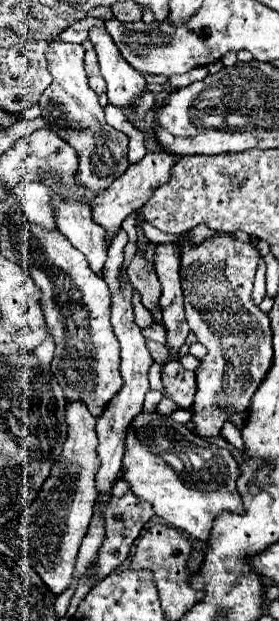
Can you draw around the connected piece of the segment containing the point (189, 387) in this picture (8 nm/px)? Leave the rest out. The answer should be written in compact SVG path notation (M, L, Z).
M177 358L169 360L163 366L163 386L165 386L165 396L173 398L181 408L189 408L193 404L193 396L197 392L197 382L195 382L195 372L185 370Z

